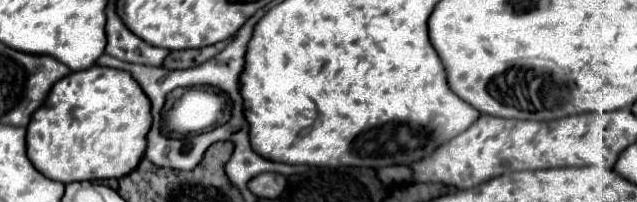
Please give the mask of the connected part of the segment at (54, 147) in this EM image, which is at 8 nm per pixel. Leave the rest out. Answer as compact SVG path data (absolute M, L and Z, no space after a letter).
M92 65L86 71L72 71L66 79L60 79L46 103L34 113L28 125L28 159L46 177L60 183L74 181L98 181L114 179L132 173L146 153L146 135L152 127L150 99L142 87L132 79L128 71Z

